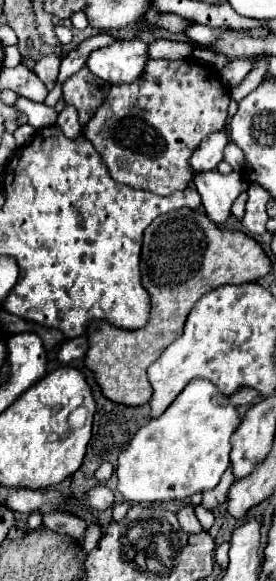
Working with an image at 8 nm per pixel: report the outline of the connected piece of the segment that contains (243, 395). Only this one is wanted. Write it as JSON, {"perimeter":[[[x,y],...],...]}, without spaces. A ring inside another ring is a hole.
{"perimeter":[[[240,388],[238,392],[234,392],[232,396],[230,396],[230,402],[234,404],[234,406],[250,406],[250,404],[254,404],[256,400],[260,400],[260,392],[258,390],[254,390],[254,388]]]}

